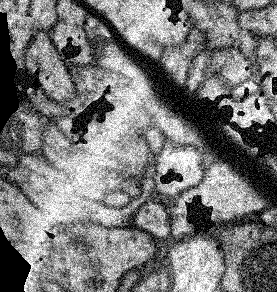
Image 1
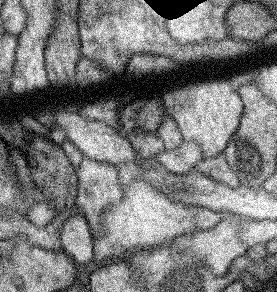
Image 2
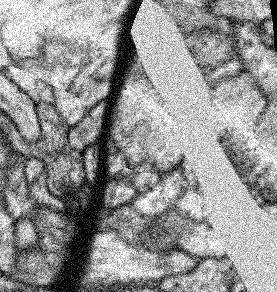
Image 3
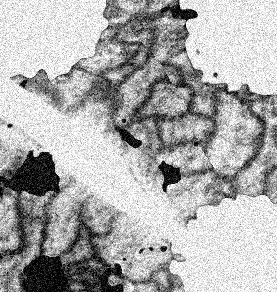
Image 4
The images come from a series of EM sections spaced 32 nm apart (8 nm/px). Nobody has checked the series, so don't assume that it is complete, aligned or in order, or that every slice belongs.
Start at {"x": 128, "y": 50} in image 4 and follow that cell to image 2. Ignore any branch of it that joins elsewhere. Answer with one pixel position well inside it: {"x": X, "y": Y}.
{"x": 49, "y": 165}

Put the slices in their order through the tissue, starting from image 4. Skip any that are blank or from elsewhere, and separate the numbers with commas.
4, 2, 1, 3

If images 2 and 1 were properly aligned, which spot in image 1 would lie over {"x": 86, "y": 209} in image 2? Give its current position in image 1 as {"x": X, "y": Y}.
{"x": 163, "y": 195}

